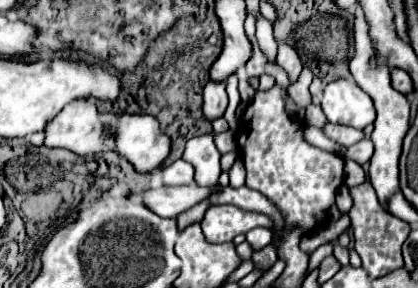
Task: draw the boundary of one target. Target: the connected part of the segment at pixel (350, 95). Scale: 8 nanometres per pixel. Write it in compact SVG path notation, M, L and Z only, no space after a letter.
M346 79L332 81L324 87L322 109L330 123L350 125L356 129L364 129L376 117L370 97L354 81Z

